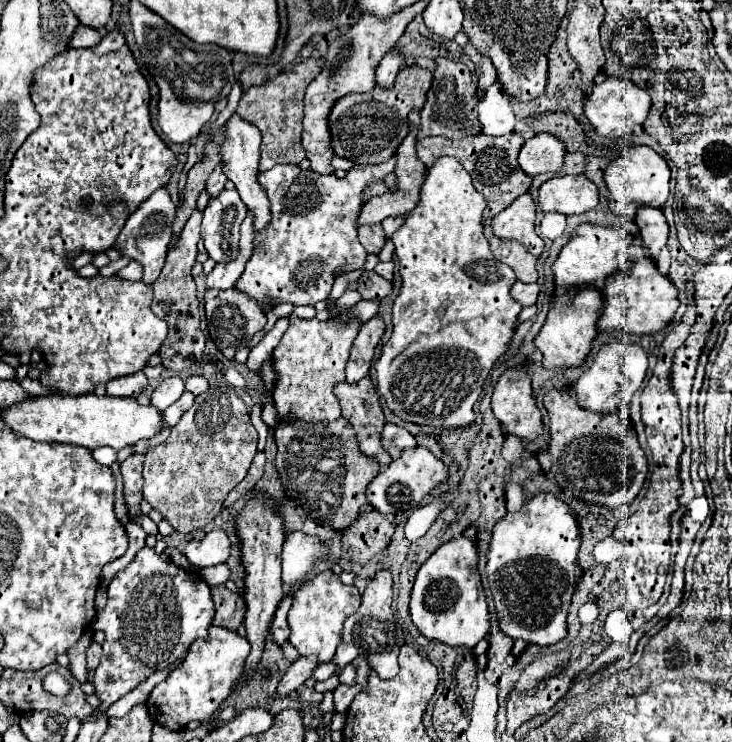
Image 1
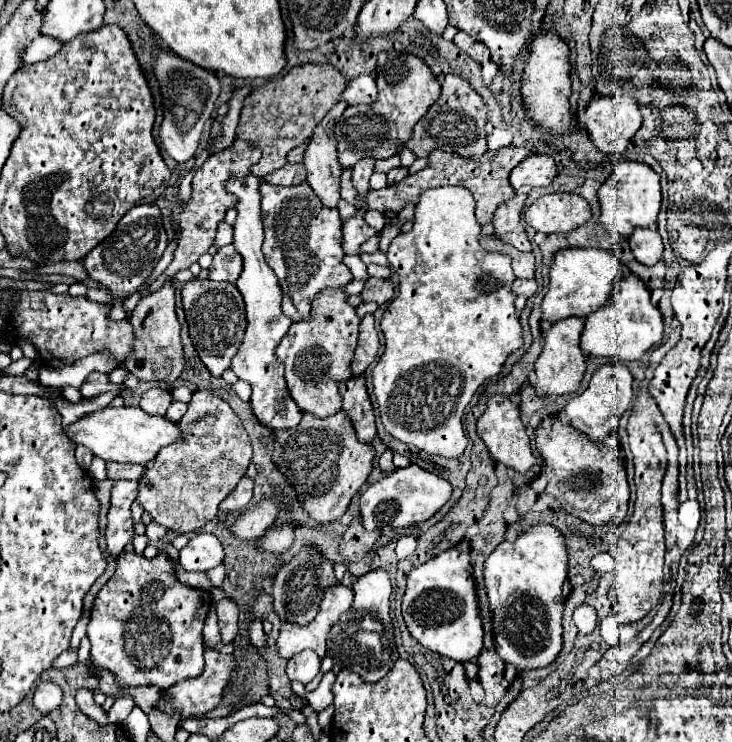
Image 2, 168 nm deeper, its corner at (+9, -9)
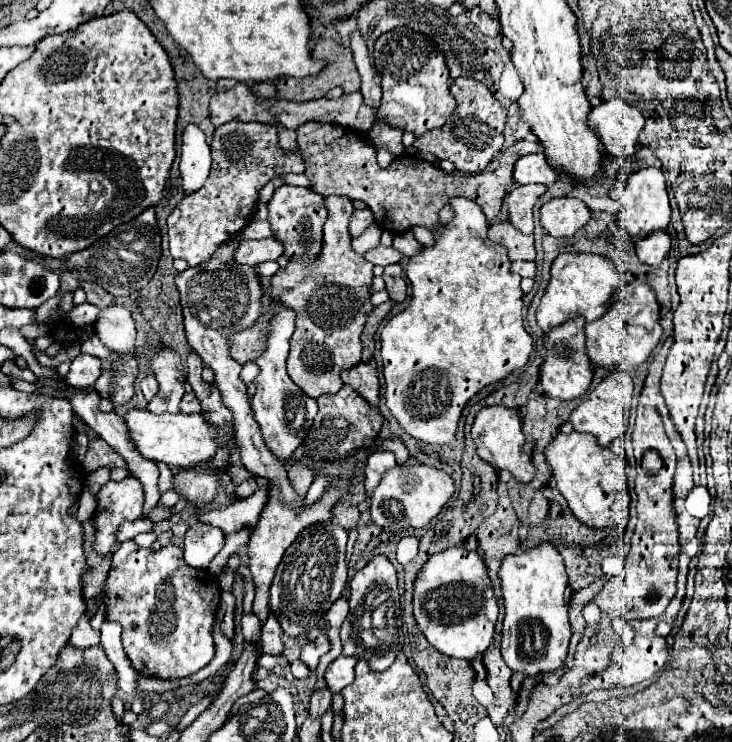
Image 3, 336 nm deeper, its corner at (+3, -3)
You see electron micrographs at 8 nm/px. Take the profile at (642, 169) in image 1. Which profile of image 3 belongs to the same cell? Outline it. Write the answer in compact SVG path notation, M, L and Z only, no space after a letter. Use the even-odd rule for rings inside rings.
M640 169L632 173L626 181L624 191L618 195L618 185L610 191L610 197L618 203L618 225L632 237L644 239L652 231L664 231L670 223L670 203L668 203L668 189L660 169Z

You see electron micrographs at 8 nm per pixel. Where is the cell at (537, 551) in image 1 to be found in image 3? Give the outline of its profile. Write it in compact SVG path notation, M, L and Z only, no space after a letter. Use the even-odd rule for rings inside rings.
M544 543L526 553L508 555L500 567L500 579L506 605L502 659L512 673L524 673L526 677L560 669L566 661L568 643L572 637L568 603L564 601L568 577L560 553L550 543Z

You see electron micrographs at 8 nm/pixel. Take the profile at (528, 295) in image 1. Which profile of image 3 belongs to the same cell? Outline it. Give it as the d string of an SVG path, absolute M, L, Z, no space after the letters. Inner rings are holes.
M512 261L512 271L520 277L536 277L536 263L534 261Z

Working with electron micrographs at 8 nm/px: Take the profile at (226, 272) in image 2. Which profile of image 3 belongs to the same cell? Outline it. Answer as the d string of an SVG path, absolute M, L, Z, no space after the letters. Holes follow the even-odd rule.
M272 237L260 241L242 241L234 253L238 263L248 263L248 265L276 261L280 255L282 255L282 245L278 245L278 241L272 241Z

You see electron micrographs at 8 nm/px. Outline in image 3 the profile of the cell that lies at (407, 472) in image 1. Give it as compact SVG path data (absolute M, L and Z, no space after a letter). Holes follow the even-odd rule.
M396 465L394 469L384 473L380 485L374 489L370 507L372 521L380 525L384 531L426 527L448 503L452 493L454 493L454 483L448 473L428 465Z

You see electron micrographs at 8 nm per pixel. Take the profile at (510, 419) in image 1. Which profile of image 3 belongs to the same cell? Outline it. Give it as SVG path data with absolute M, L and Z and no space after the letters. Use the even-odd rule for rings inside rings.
M484 407L476 413L474 425L472 425L472 439L476 445L478 457L482 457L486 463L490 463L496 471L510 471L510 475L518 483L530 483L536 475L536 467L532 463L532 457L524 451L524 433L522 433L522 419L518 411L506 409L506 407Z

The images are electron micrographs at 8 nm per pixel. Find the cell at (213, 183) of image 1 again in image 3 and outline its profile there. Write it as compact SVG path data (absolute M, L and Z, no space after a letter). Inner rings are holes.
M228 121L214 129L210 143L212 169L206 185L186 195L168 217L170 253L184 259L190 267L206 261L218 245L234 239L256 213L260 189L274 177L286 173L304 173L306 163L300 151L286 153L278 143L278 127L264 123Z

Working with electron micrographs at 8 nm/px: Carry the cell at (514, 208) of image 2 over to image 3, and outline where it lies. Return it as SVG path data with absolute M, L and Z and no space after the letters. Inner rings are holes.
M522 185L506 197L508 211L510 211L510 223L522 233L534 231L532 207L546 193L546 189L548 189L546 185Z

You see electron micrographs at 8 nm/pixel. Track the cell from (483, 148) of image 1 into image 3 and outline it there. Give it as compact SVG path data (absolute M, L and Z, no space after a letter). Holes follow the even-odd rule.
M308 121L296 129L296 141L306 159L306 177L312 181L312 189L324 197L346 195L350 199L360 199L374 213L374 221L382 229L412 229L416 225L430 231L440 229L438 211L450 197L468 197L478 203L484 211L488 223L500 213L502 199L506 195L506 185L512 181L514 163L528 153L538 153L540 145L536 141L516 141L512 147L502 151L494 165L486 171L474 173L446 173L440 167L420 161L418 157L400 155L388 167L380 167L376 161L374 145L356 129L346 129L334 123Z

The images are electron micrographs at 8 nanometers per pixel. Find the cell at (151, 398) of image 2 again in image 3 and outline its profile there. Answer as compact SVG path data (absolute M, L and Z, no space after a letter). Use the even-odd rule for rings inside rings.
M154 375L144 377L142 383L140 383L140 389L142 389L146 401L150 401L150 399L156 395L156 391L158 391L158 381L156 381L156 377L154 377Z

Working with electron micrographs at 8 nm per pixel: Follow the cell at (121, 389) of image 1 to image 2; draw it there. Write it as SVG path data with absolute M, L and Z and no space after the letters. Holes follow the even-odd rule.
M94 371L86 377L86 381L80 387L82 397L96 397L100 393L108 393L108 391L122 391L124 385L116 385L116 383L108 383L108 375L102 371Z

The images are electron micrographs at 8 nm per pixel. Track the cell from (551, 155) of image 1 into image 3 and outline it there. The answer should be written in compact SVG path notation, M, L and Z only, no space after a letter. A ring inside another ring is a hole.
M542 153L524 155L518 159L514 167L514 181L518 181L520 185L526 185L526 183L550 185L556 179L558 179L558 173L554 173L554 169L546 163L546 157Z

